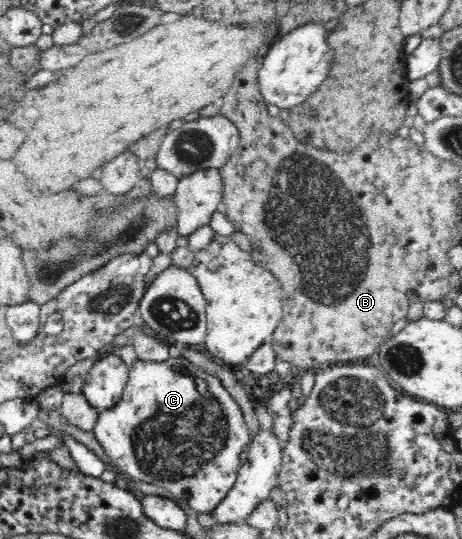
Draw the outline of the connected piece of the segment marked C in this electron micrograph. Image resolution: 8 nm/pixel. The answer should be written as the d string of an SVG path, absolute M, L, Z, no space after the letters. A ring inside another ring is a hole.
M182 356L168 357L165 361L136 359L129 368L120 400L99 412L92 430L94 436L112 463L127 476L164 488L172 498L182 498L196 512L210 514L232 490L241 468L240 455L251 441L244 412L216 380L220 378L214 374L192 370L190 361Z

